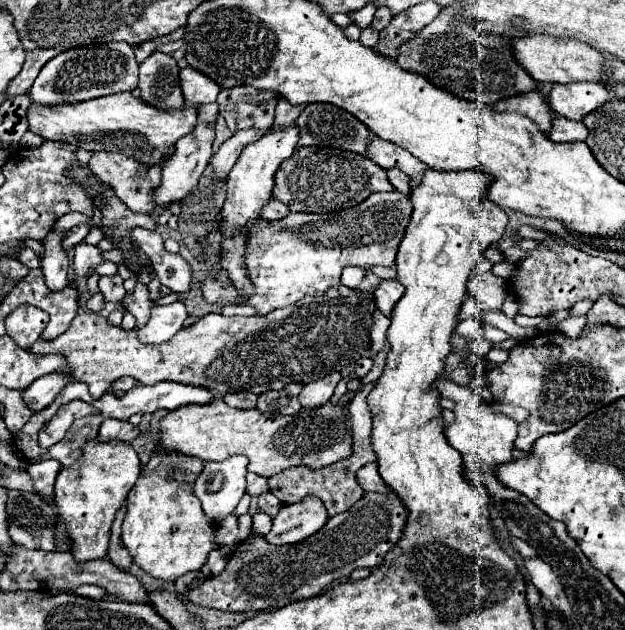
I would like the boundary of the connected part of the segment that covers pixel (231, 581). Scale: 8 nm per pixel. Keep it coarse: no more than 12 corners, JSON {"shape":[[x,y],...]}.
{"shape":[[365,492],[299,544],[249,536],[189,590],[197,606],[263,612],[375,570],[407,510]]}

